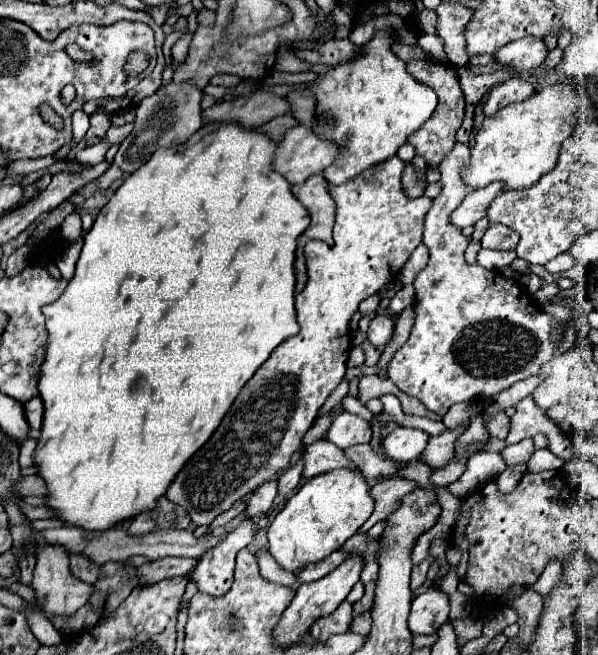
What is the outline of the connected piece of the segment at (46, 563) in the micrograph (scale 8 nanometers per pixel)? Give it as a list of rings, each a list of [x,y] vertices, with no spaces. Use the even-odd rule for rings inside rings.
[[[39,540],[37,544],[37,566],[35,566],[35,574],[33,574],[33,582],[31,582],[39,606],[51,614],[65,614],[71,616],[73,612],[77,612],[81,606],[89,604],[89,594],[93,594],[93,586],[79,582],[69,568],[69,554],[65,550],[65,546],[49,546],[47,542]]]

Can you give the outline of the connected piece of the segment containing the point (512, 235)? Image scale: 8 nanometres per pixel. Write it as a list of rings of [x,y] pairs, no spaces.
[[[491,224],[481,240],[481,246],[489,250],[515,250],[517,242],[519,238],[515,230],[503,224]]]

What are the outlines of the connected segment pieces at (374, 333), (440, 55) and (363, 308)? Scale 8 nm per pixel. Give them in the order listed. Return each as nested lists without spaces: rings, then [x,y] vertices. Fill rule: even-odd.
[[[375,316],[369,324],[369,332],[367,338],[371,344],[375,346],[383,346],[393,334],[393,322],[389,316]]]
[[[421,34],[419,44],[424,44],[424,51],[439,60],[447,60],[442,40],[433,34]]]
[[[375,294],[363,300],[363,302],[360,303],[358,310],[362,314],[362,316],[365,316],[372,312],[375,312],[379,306],[379,303],[380,297],[378,294]]]

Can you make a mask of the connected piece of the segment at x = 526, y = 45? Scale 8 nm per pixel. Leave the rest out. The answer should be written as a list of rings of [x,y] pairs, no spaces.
[[[521,38],[499,48],[495,52],[495,60],[517,70],[531,70],[545,60],[547,52],[549,50],[541,38]]]

